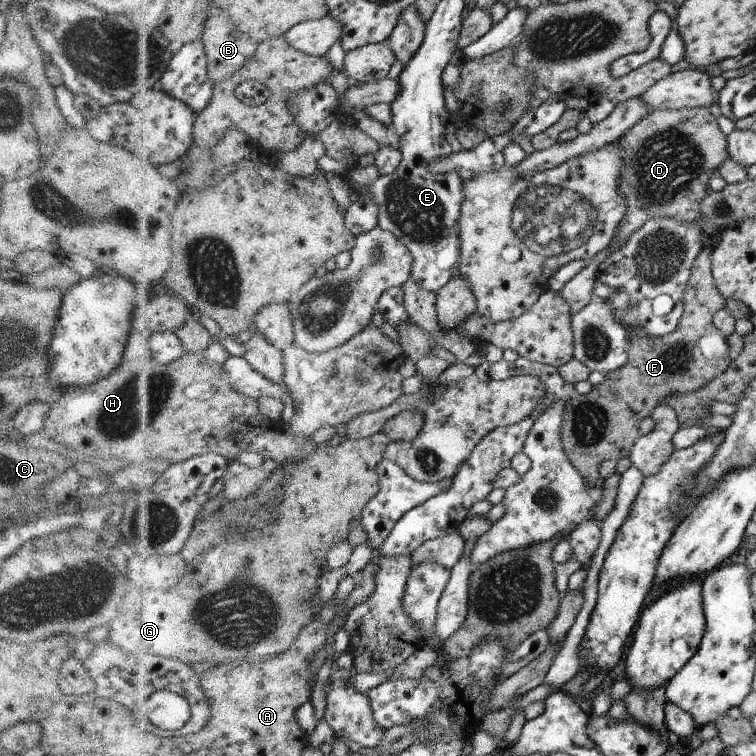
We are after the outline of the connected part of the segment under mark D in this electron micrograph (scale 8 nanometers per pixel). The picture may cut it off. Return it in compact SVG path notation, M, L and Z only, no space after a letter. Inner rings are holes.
M702 107L650 110L620 141L625 149L621 190L622 196L626 196L628 210L610 248L620 250L646 220L674 218L690 223L698 220L701 202L710 191L709 180L729 158L726 136L718 128L716 118Z

